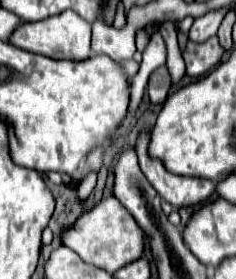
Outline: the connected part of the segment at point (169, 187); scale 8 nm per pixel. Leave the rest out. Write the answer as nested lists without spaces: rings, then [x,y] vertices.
[[[140,135],[136,143],[136,153],[140,159],[140,169],[150,181],[150,185],[158,191],[162,199],[166,199],[172,207],[182,209],[182,207],[194,207],[204,201],[208,201],[216,185],[208,179],[196,179],[196,177],[180,177],[168,173],[160,161],[150,161],[146,157],[146,147],[148,147],[148,135]]]

